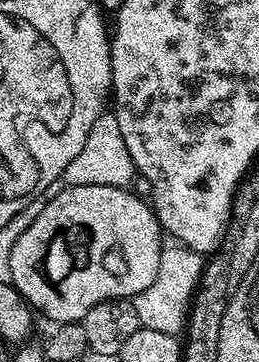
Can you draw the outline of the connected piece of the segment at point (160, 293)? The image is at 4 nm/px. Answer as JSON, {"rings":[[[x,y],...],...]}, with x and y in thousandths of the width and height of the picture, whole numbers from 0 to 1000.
{"rings":[[[695,677],[625,680],[614,754],[598,754],[598,776],[583,776],[583,787],[568,787],[568,798],[552,798],[552,809],[510,823],[521,865],[537,865],[548,903],[680,928],[695,928],[710,917],[714,890],[730,884],[730,843],[741,837],[745,815],[761,807],[776,776],[780,735],[780,696],[741,693],[734,682]]]}

